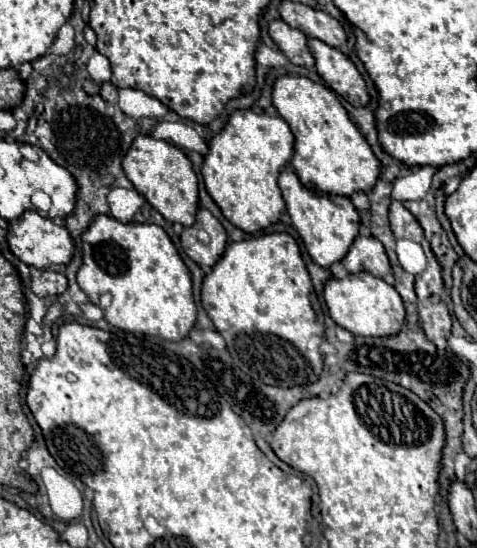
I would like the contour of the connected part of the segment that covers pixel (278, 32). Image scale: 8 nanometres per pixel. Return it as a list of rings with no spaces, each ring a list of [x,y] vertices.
[[[273,20],[269,22],[269,36],[279,46],[279,50],[289,58],[289,62],[305,68],[311,68],[315,64],[307,48],[307,36],[297,28],[291,28],[283,20]]]

